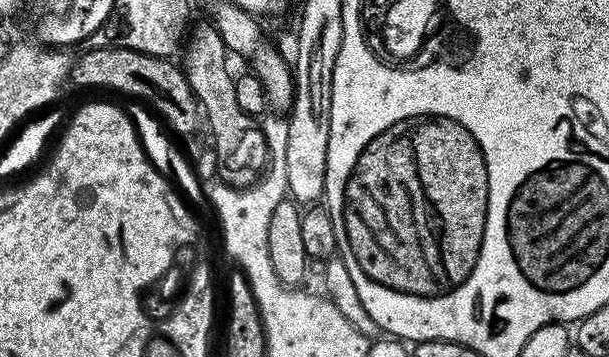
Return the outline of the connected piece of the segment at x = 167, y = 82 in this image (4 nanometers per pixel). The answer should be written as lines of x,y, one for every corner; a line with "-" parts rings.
123,44
117,46
101,46
98,50
89,50
81,54
72,63
69,72
69,82
77,86
98,86
101,90
118,90
129,98
146,98
159,113
165,117
165,122
177,134
193,134
197,130
197,121
202,121
203,115
197,105
197,97
185,79
185,71
169,58
156,58
138,50
128,50

